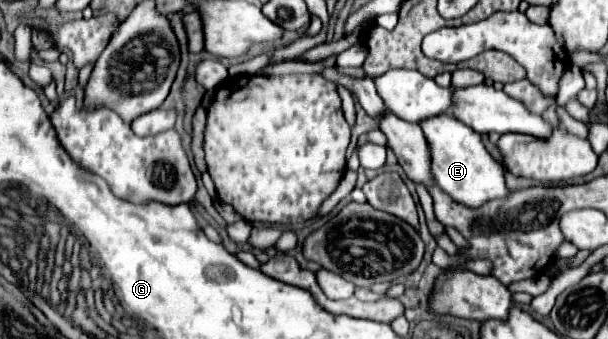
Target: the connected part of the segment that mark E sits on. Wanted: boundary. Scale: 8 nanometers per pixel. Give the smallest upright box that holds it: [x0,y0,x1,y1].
[419,114,509,208]

